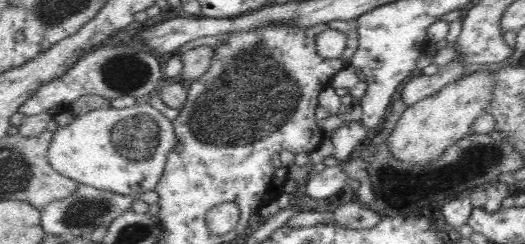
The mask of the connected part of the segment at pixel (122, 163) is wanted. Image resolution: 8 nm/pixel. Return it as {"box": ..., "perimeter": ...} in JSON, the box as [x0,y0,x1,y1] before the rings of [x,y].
{"box":[47,103,177,196],"perimeter":[[[149,103],[122,109],[109,106],[89,111],[75,118],[73,124],[59,127],[49,144],[47,159],[57,173],[79,184],[123,196],[139,196],[155,190],[177,140],[174,122]]]}

